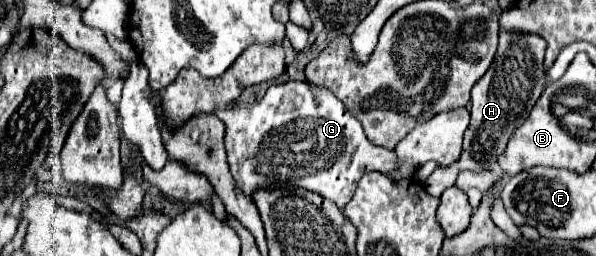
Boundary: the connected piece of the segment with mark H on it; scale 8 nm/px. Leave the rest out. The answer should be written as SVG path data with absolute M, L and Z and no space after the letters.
M505 32L499 34L499 50L495 54L495 60L487 74L473 86L471 90L471 124L465 130L463 150L459 160L447 168L437 168L425 182L425 188L429 194L439 196L445 188L449 188L457 174L461 170L471 172L483 172L485 170L485 154L471 152L473 146L479 150L479 146L485 144L485 136L511 136L527 118L533 104L539 100L543 88L545 88L545 72L543 72L543 56L545 56L545 42L543 38L535 34L517 34L517 32Z

